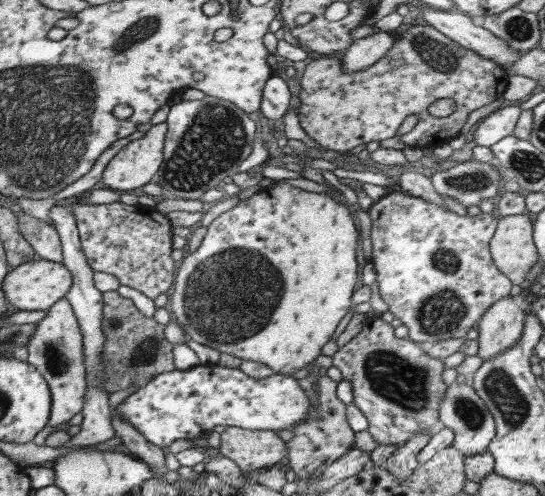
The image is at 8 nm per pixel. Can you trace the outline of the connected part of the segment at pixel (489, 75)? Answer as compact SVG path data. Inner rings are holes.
M418 25L418 26L412 26L410 28L406 28L406 30L404 30L403 34L400 34L400 36L397 36L397 37L393 37L392 46L390 46L390 48L388 48L387 56L384 59L387 59L388 57L395 57L397 60L399 60L401 62L405 62L406 65L398 64L397 66L394 66L394 64L390 64L390 66L385 66L384 61L377 61L376 63L372 64L372 66L368 66L368 68L364 68L364 70L358 70L358 72L344 72L344 70L342 70L342 58L340 56L320 55L318 58L314 58L314 59L310 60L310 62L308 62L308 64L306 64L306 68L304 68L304 72L303 72L301 80L300 80L300 90L299 90L299 93L297 94L298 95L298 103L300 103L300 105L298 106L298 110L296 111L296 114L297 114L299 125L300 125L300 127L302 127L302 130L304 131L304 133L306 133L306 135L308 135L310 138L312 138L312 140L314 140L321 147L324 147L330 151L339 151L339 152L349 151L351 148L354 148L354 146L358 146L358 144L372 142L372 140L377 140L380 142L380 140L386 140L386 138L397 138L398 141L403 142L408 147L418 147L420 149L424 149L424 148L428 148L428 147L436 147L440 142L446 142L446 141L450 140L451 137L457 136L458 130L460 128L462 128L462 125L464 124L464 122L466 122L466 118L468 118L468 114L470 114L470 112L472 112L472 110L476 110L476 108L482 108L482 106L486 106L486 104L490 104L490 102L492 102L492 100L496 100L498 97L501 97L501 95L504 93L504 90L506 89L506 86L507 86L507 83L509 80L509 76L510 76L510 74L508 74L508 72L506 72L504 69L502 69L502 67L499 67L495 62L492 62L492 60L486 60L486 58L482 58L482 56L478 56L478 54L476 54L476 52L472 52L472 50L468 50L468 49L464 48L463 46L460 46L458 43L454 42L453 40L450 40L447 36L444 36L444 34L442 34L441 32L438 32L438 30L435 30L434 28L431 28L428 25L426 25L426 26L419 26ZM440 98L452 98L452 100L454 100L454 104L456 105L456 107L454 108L454 111L451 114L448 114L448 116L446 116L446 117L434 117L432 115L427 115L426 107L429 104L432 104L432 102L434 102L435 100L440 100ZM410 114L414 114L414 116L416 116L416 118L418 118L418 120L416 121L416 124L414 126L412 126L412 129L409 132L406 132L405 134L398 134L398 128L400 128L400 124L402 124L402 122L404 122L404 118L406 118L406 116L410 116Z

